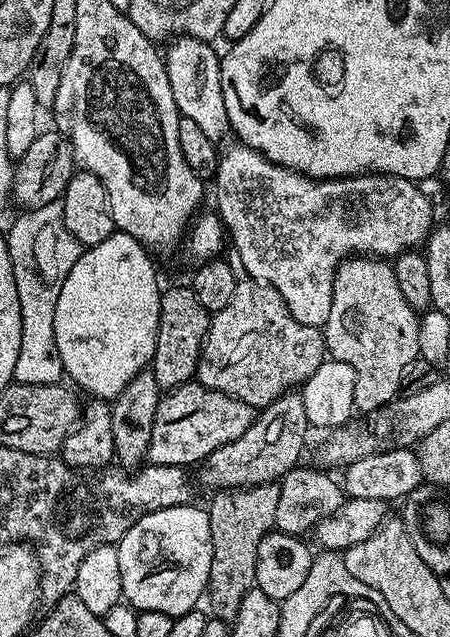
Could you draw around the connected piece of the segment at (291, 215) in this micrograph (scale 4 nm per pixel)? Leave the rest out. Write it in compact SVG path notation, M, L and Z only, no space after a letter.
M232 142L228 151L224 150L219 156L217 173L213 180L215 186L214 210L223 221L226 234L229 236L229 243L237 253L240 254L241 265L244 266L250 278L261 282L269 283L285 301L289 313L301 325L322 328L329 317L329 305L333 305L333 281L335 270L338 269L342 260L348 257L394 257L405 251L418 248L427 242L427 237L433 230L431 223L431 203L423 196L423 191L418 182L403 179L400 175L351 175L348 179L311 179L307 175L297 173L288 167L277 165L269 161L260 151L254 151L241 142Z

